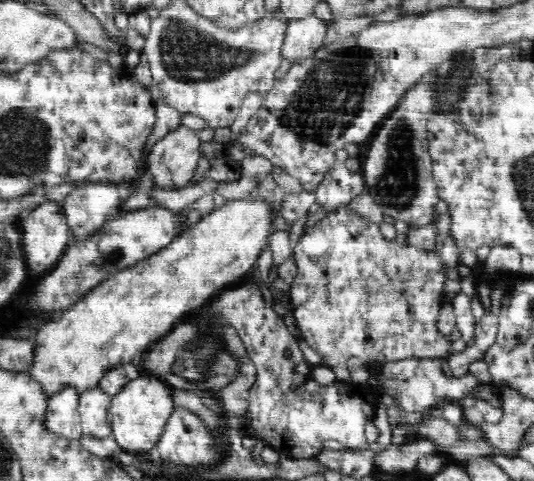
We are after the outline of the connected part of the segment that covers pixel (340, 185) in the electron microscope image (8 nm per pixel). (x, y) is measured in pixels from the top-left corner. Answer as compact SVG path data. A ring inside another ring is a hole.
M334 162L318 185L318 203L337 209L348 205L367 187L362 169L352 170L345 162Z

